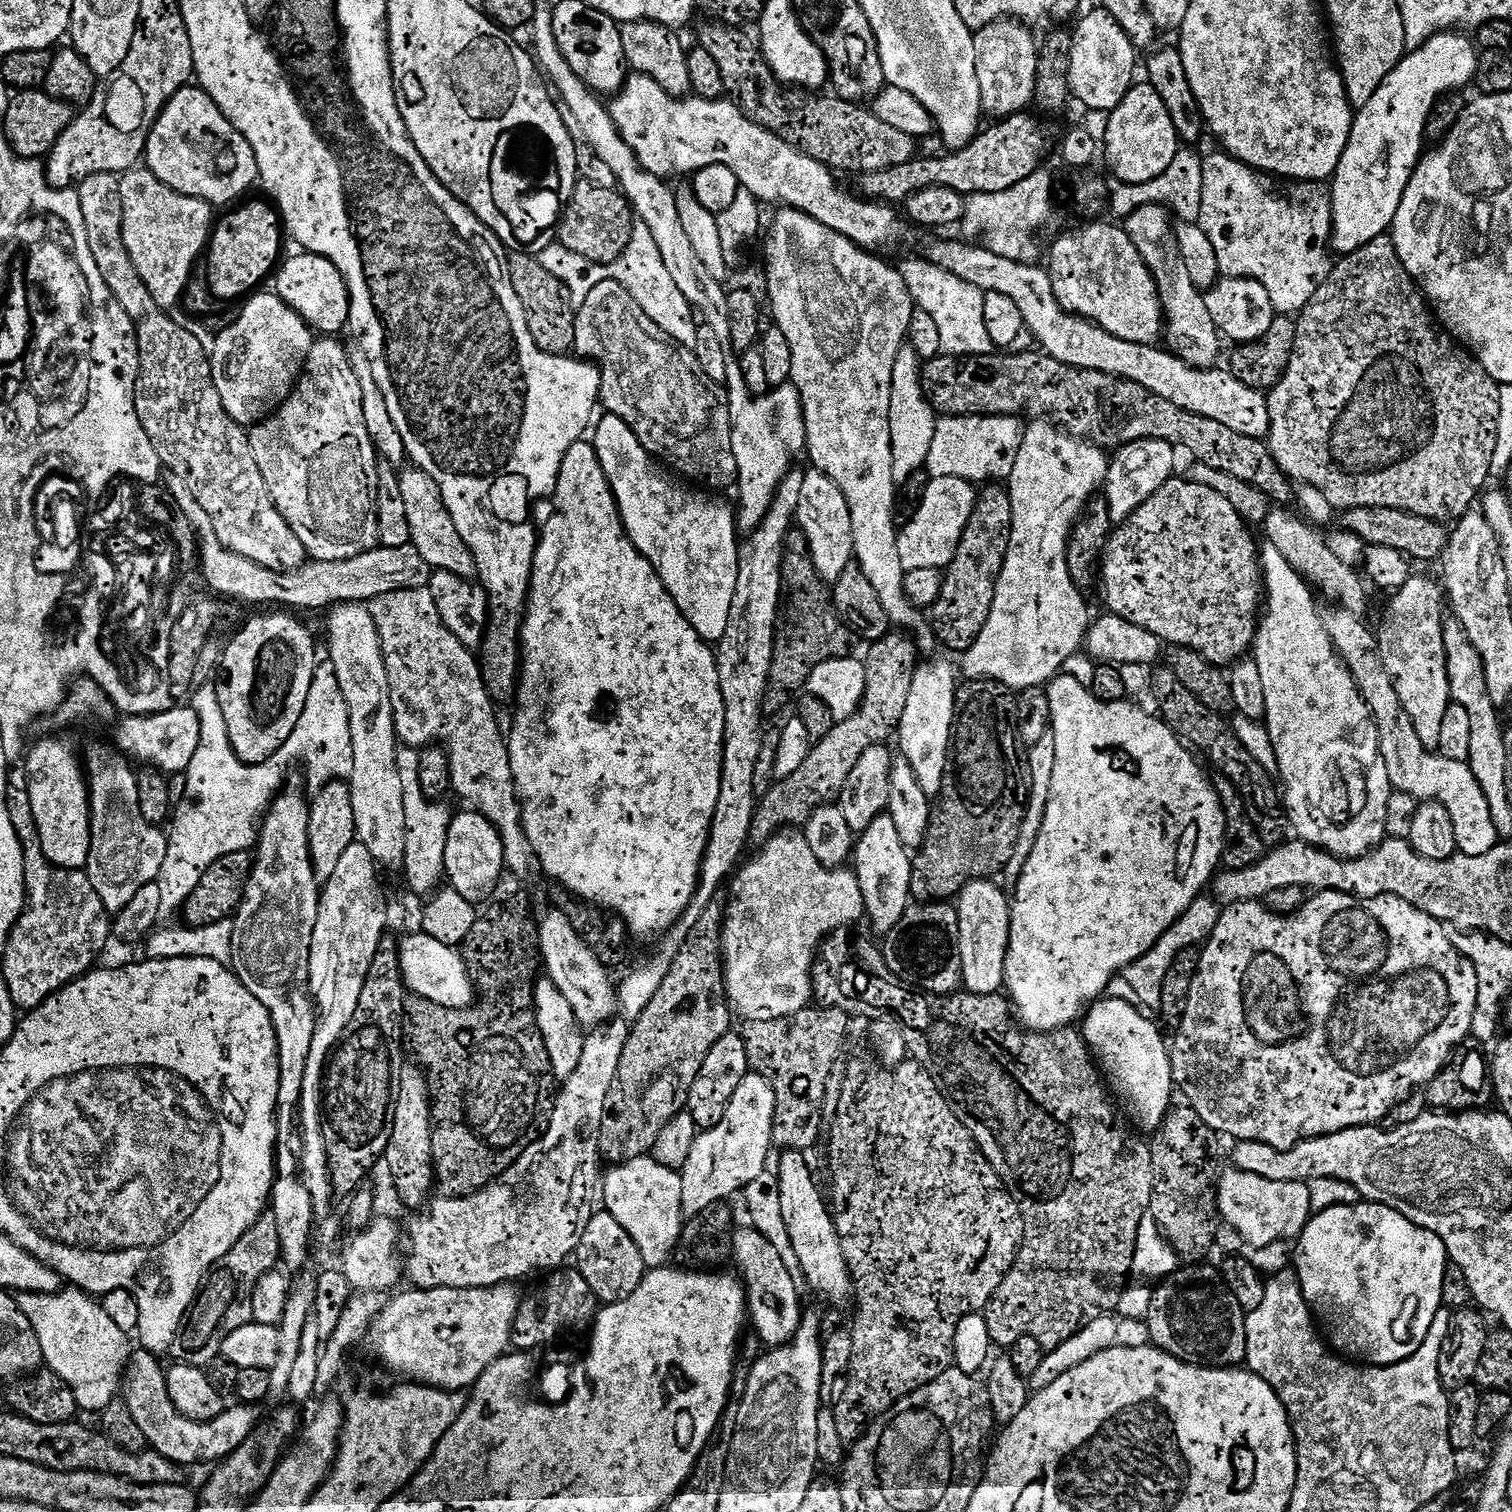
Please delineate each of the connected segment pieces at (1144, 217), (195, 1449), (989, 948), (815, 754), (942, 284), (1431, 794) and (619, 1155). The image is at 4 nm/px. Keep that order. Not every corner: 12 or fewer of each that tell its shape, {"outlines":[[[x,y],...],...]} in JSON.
{"outlines":[[[1169,209],[1123,221],[1158,286],[1167,347],[1212,368],[1222,335],[1190,280]],[[133,1351],[122,1399],[147,1447],[212,1464],[253,1439],[255,1407],[177,1412],[155,1355]],[[992,880],[956,904],[963,987],[1004,988],[1012,906]],[[915,639],[868,649],[859,710],[758,800],[753,845],[833,803],[862,754],[893,739]],[[924,258],[899,261],[917,309],[946,350],[995,351],[985,292]],[[1359,615],[1324,629],[1372,712],[1393,789],[1454,822],[1459,855],[1501,835],[1471,766],[1422,746]],[[719,894],[631,1025],[598,1125],[609,1165],[687,1109],[725,1003]]]}

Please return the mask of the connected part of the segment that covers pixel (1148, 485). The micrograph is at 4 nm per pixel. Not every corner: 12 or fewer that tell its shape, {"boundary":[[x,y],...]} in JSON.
{"boundary":[[1139,440],[1115,449],[1102,489],[1113,525],[1173,479],[1177,449]]}

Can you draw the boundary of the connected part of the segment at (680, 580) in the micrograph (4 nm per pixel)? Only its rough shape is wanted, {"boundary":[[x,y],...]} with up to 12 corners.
{"boundary":[[622,418],[594,447],[624,531],[700,639],[726,634],[737,513]]}

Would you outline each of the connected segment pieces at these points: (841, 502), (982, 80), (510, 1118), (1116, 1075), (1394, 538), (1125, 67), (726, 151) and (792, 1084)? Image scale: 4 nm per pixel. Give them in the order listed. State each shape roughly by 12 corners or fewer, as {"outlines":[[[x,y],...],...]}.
{"outlines":[[[804,472],[795,523],[835,582],[853,563],[850,506],[826,474]],[[1005,18],[975,33],[984,112],[1033,103],[1041,45]],[[466,934],[470,1008],[404,1002],[441,1197],[548,1127],[558,1081],[520,936]],[[1131,1001],[1080,1032],[1119,1105],[1152,1134],[1174,1100],[1171,1051]],[[1393,507],[1343,509],[1338,524],[1368,548],[1443,557],[1441,522]],[[1109,12],[1079,17],[1066,84],[1112,113],[1138,49]],[[632,74],[610,111],[661,178],[715,164],[765,205],[869,250],[904,236],[893,205],[731,99],[677,98]],[[809,1006],[745,1023],[753,1073],[776,1095],[772,1142],[820,1140],[849,1013]]]}

